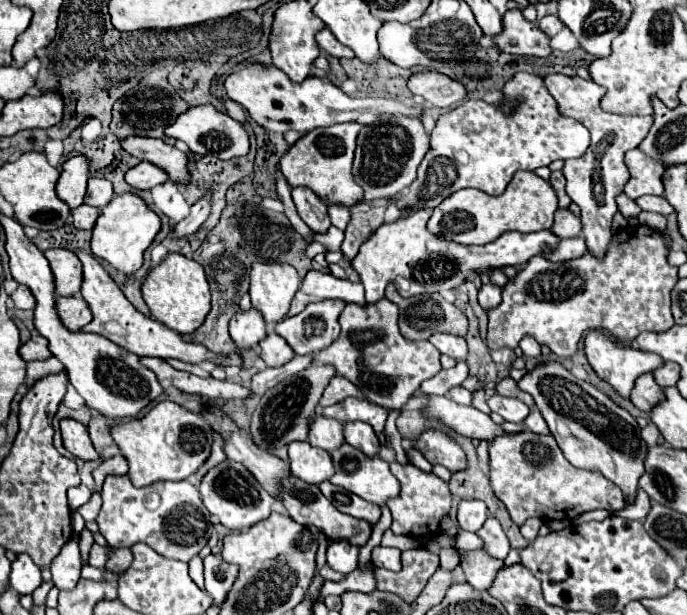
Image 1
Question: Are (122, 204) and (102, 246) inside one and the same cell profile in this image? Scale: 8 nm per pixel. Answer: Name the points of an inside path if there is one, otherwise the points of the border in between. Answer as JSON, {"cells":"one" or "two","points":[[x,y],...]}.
{"cells":"one","points":[[123,225]]}

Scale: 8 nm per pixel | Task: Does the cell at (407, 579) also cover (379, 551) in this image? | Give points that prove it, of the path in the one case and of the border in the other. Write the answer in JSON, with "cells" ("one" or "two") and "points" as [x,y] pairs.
{"cells":"two","points":[[374,568],[383,568],[394,572],[402,571],[402,552]]}

